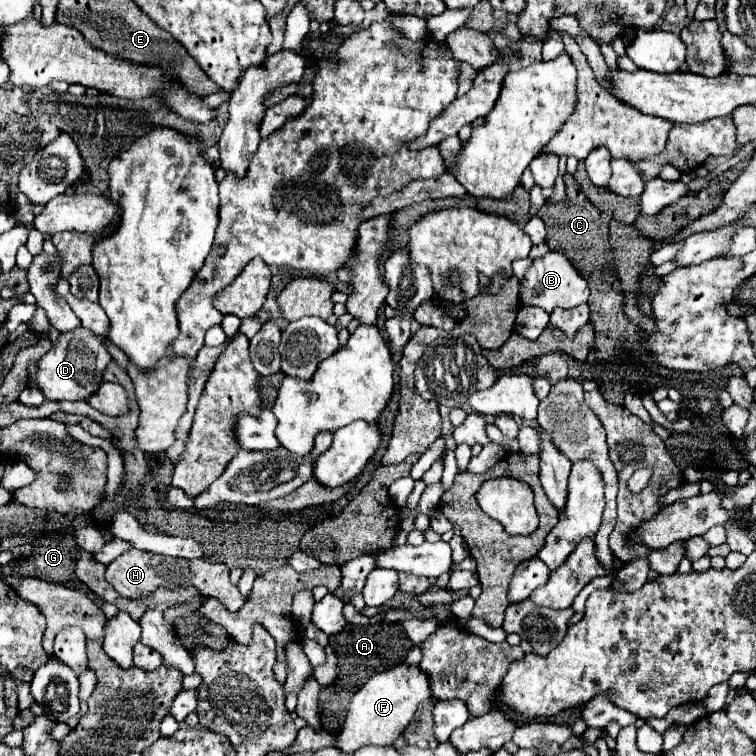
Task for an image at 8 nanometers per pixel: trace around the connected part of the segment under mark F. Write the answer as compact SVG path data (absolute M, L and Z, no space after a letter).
M401 662L381 674L375 674L367 680L367 684L353 696L347 712L347 720L339 730L339 748L343 752L355 752L361 746L375 744L385 746L395 740L395 736L403 734L411 718L415 716L419 704L431 698L431 682L429 674L419 668L419 664Z

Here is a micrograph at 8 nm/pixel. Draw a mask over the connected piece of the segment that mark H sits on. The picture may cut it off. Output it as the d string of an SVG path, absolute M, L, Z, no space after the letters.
M131 548L129 552L121 554L117 560L113 560L107 566L105 578L121 596L129 596L129 598L143 598L155 588L167 586L167 588L197 588L205 598L219 598L225 604L225 608L231 612L237 612L249 600L249 596L243 596L239 588L229 580L229 568L225 564L205 562L203 558L187 560L187 558L173 558L173 556L151 554L145 550Z

